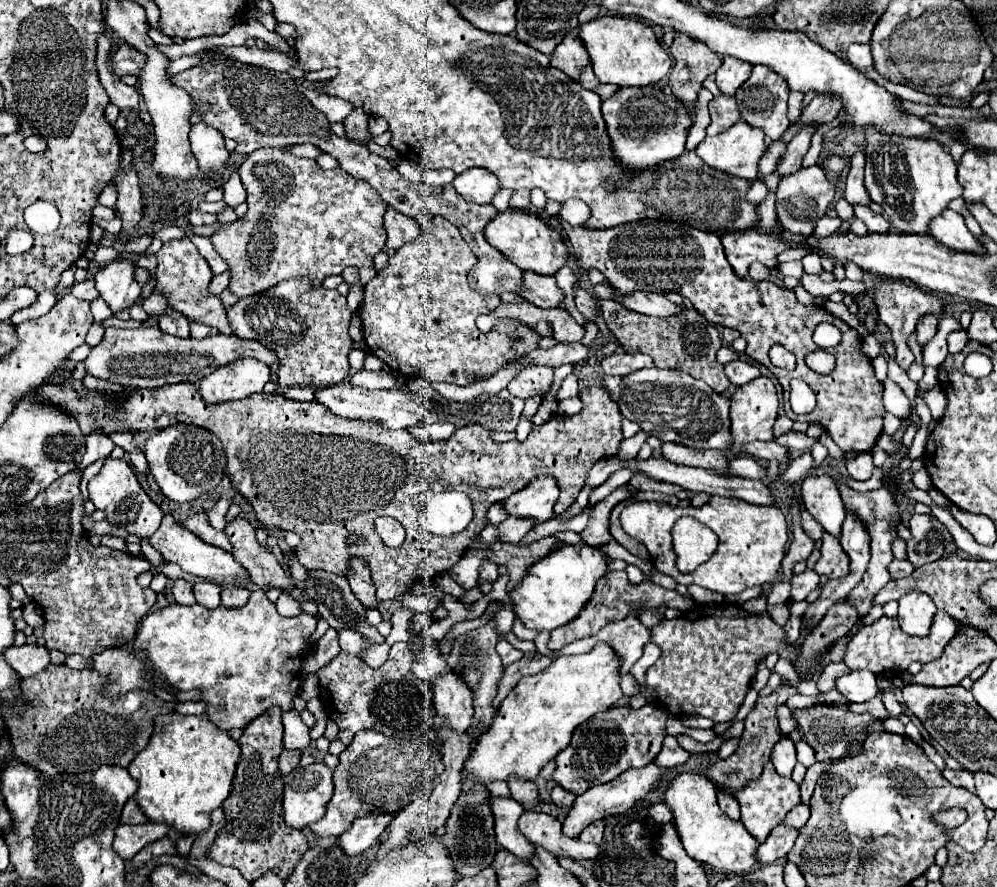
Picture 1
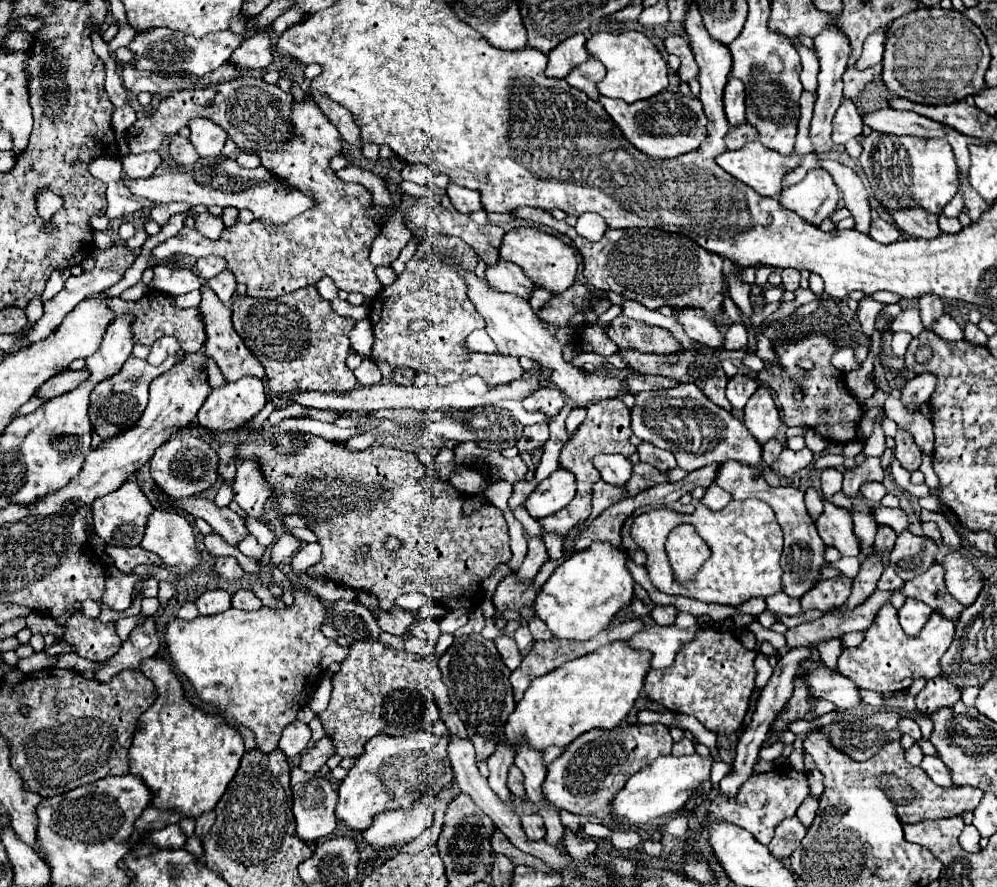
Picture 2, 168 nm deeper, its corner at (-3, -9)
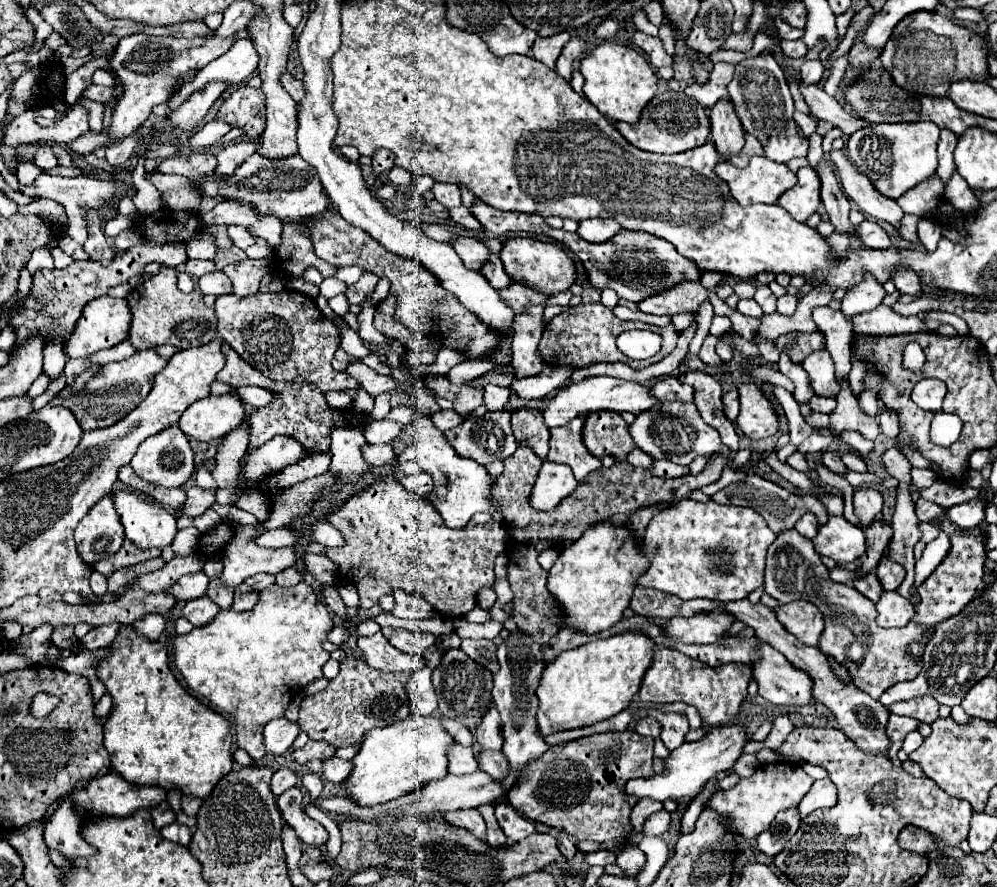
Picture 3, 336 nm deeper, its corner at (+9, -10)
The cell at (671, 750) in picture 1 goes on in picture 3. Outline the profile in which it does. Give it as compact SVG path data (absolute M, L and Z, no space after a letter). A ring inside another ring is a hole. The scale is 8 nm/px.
M644 710L644 712L632 714L632 722L636 722L636 718L640 718L640 716L652 716L660 722L660 726L662 726L660 740L664 742L666 748L674 750L684 742L684 736L688 732L686 716L676 714L676 712L662 712L662 710Z

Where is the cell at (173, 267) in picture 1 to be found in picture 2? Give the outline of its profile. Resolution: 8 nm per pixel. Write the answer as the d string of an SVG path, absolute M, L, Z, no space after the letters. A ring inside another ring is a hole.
M202 283L200 291L202 291L202 301L198 305L198 311L200 311L200 317L202 317L202 325L206 329L206 345L204 345L204 351L210 357L214 357L214 361L218 363L218 367L220 367L222 375L226 377L226 381L238 381L244 375L254 375L254 377L264 379L266 373L264 373L262 365L258 365L258 361L246 349L242 337L238 337L236 329L230 325L230 307L224 305L222 301L218 301L216 293L206 283Z

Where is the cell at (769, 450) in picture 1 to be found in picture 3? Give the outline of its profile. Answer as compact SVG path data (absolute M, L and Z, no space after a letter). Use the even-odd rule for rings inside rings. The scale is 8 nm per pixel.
M662 402L660 410L638 414L636 422L630 426L630 434L636 446L646 454L650 454L652 458L656 460L666 458L682 466L688 466L698 456L714 454L722 446L718 430L702 422L702 416L698 414L698 408L694 404L684 404L684 402Z

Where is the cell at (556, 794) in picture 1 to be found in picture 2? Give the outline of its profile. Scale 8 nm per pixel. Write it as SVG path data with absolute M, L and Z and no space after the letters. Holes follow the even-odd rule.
M560 811L560 815L562 815L562 825L566 827L566 829L570 829L570 831L578 831L582 825L584 825L584 819L580 817L580 815L576 815L576 813L570 813L570 811Z

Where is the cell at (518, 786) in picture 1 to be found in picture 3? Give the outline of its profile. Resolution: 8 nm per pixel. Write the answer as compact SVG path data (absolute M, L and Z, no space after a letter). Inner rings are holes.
M478 750L476 760L478 760L478 768L488 772L496 780L502 780L508 774L508 768L506 768L508 762L506 762L506 756L502 752L496 752L496 750Z

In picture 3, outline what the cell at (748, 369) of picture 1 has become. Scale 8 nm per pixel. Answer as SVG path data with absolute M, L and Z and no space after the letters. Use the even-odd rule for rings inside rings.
M730 390L730 392L726 392L724 396L722 396L722 402L724 402L724 414L726 414L726 418L730 420L730 422L734 422L736 420L736 416L738 416L738 392L736 390Z

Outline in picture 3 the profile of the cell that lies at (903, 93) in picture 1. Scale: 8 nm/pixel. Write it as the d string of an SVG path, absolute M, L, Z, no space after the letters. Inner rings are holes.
M774 22L776 30L778 30L778 36L782 40L800 40L804 30L796 30L796 28L790 28L786 22Z

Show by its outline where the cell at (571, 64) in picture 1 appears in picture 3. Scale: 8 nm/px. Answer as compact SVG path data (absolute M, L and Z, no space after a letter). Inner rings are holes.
M560 32L560 34L554 34L550 38L536 38L530 54L540 60L542 64L546 64L548 68L554 68L556 66L556 58L560 56L564 44L570 40L570 34L568 32Z

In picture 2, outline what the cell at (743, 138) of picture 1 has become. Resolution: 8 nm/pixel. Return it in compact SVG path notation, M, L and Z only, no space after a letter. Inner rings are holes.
M752 141L742 149L720 153L716 163L738 181L750 185L758 195L776 197L782 191L782 177L788 169L796 169L800 159L802 157L782 157L766 149L760 141Z

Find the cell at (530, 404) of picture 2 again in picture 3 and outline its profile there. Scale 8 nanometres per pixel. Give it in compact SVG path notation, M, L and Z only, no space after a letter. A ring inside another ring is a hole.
M518 410L512 414L512 432L518 444L530 446L540 460L546 460L550 430L542 420L540 410Z

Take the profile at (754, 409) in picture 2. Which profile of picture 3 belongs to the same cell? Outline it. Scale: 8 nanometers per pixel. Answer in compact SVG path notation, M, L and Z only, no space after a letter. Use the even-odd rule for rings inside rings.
M744 382L738 386L740 392L740 414L738 428L752 440L770 438L778 432L780 422L772 402L764 396L762 388L754 382Z

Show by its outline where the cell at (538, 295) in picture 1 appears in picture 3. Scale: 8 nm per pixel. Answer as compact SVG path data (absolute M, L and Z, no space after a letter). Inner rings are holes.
M456 236L452 238L450 246L456 250L456 254L462 258L462 264L470 270L480 270L488 256L488 248L482 240L478 238L468 238L468 236Z

